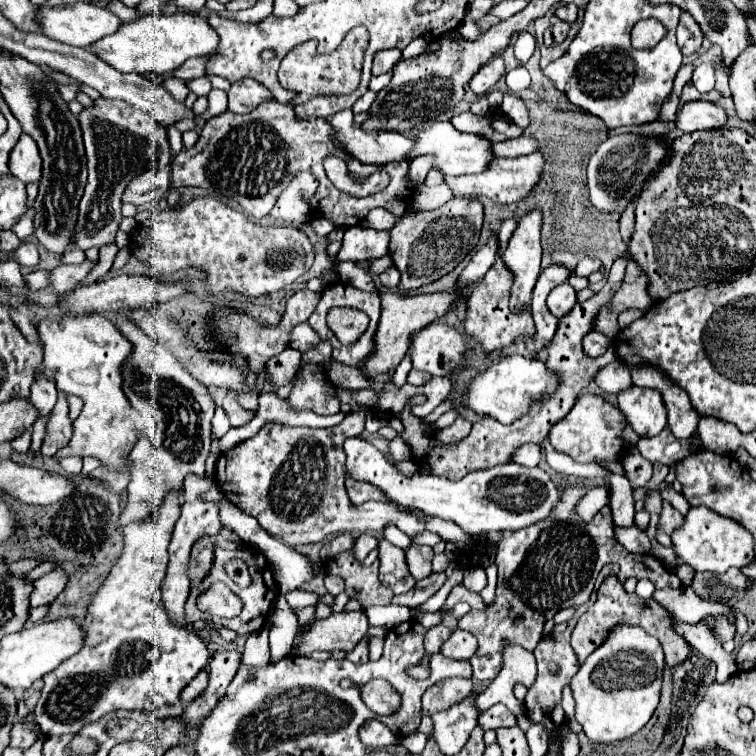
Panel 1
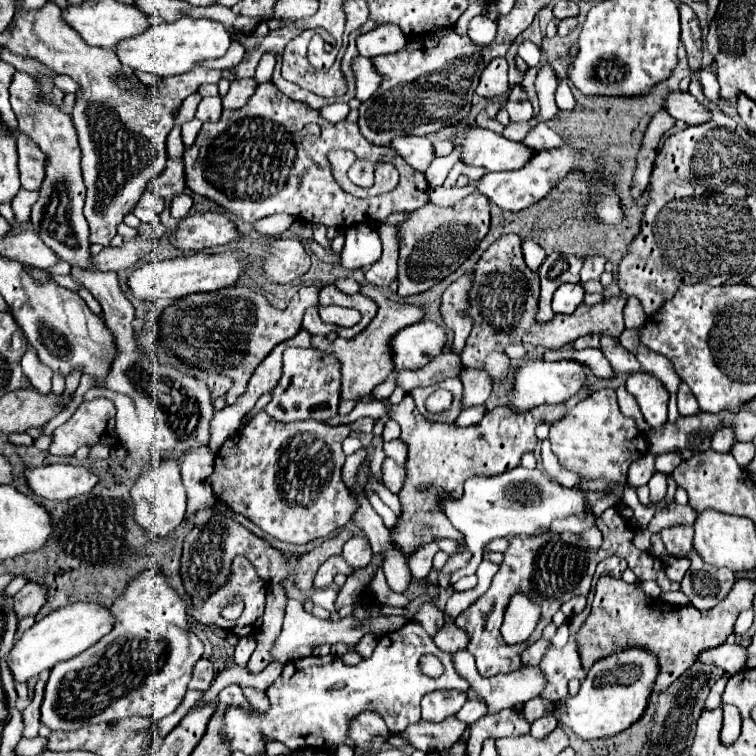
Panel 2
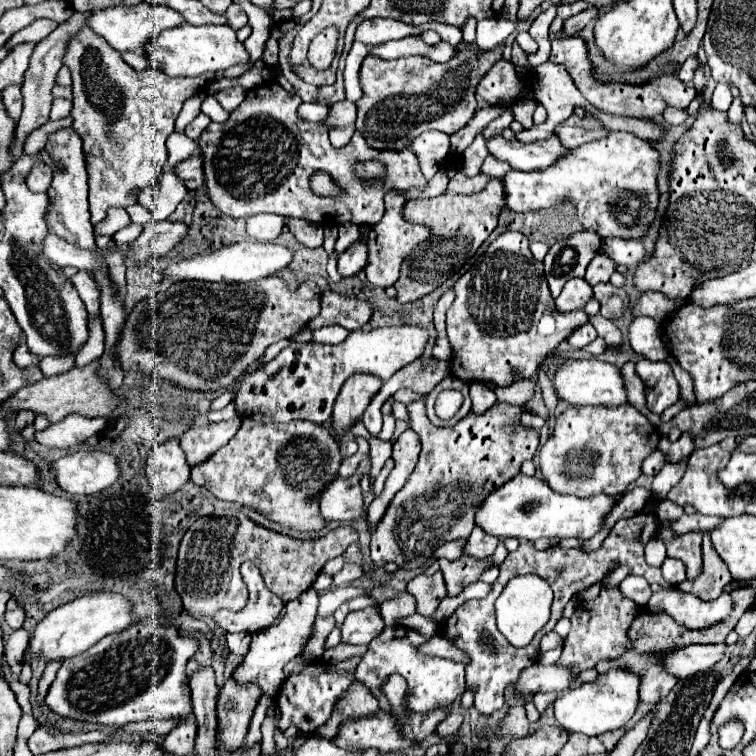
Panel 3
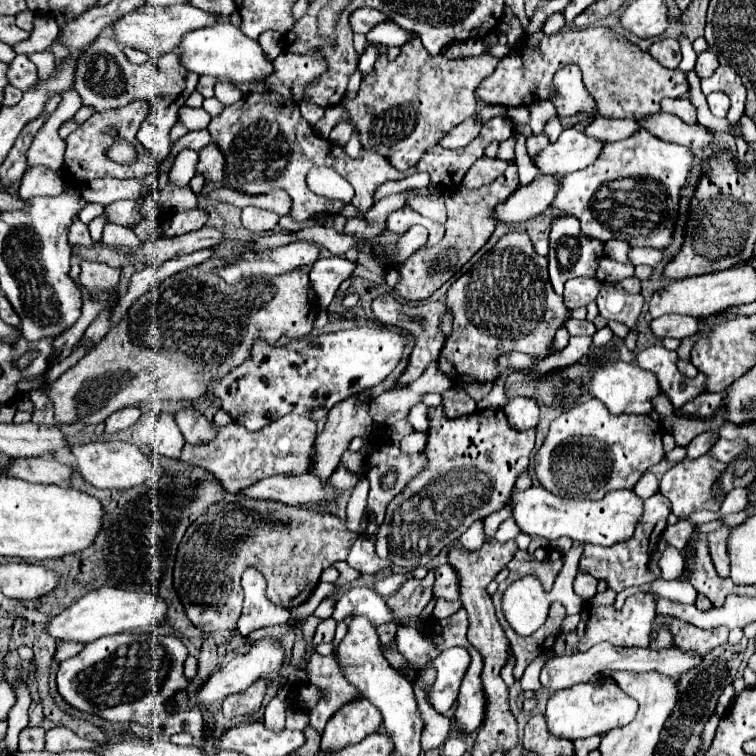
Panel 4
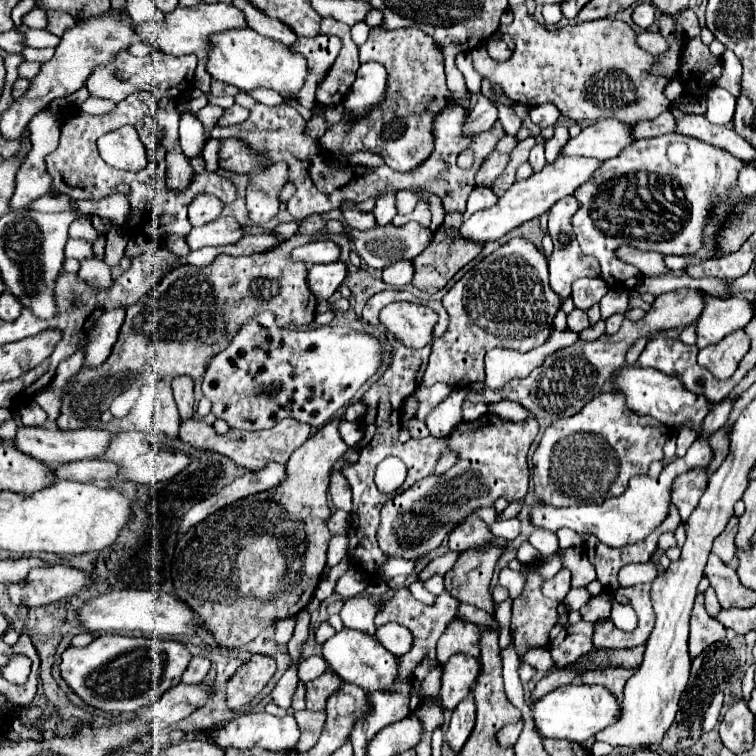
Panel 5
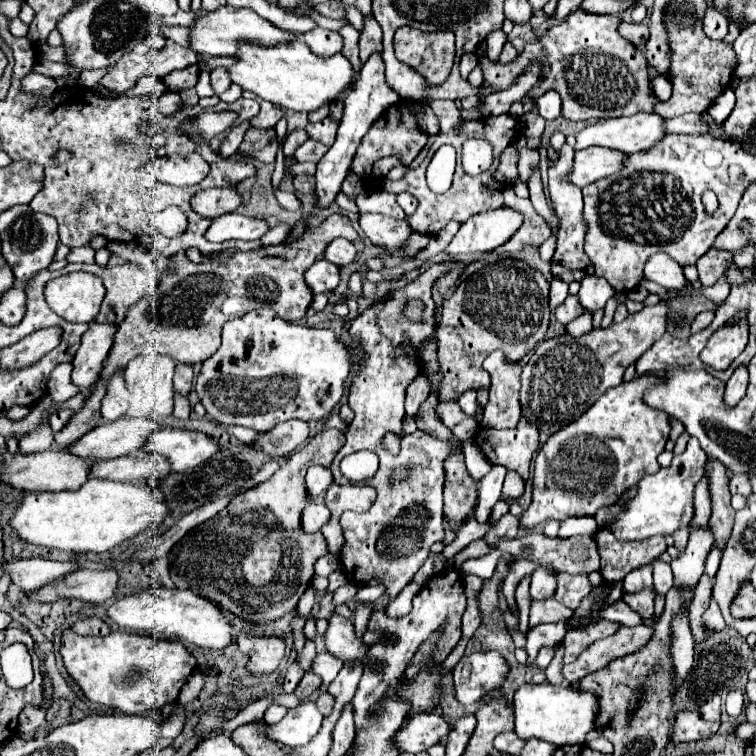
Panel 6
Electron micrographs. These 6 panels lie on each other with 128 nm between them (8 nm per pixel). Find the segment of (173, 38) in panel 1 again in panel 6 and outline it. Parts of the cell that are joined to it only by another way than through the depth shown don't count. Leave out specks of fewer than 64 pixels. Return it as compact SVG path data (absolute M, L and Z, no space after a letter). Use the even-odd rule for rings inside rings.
M300 38L292 44L280 44L276 48L242 44L236 58L238 62L228 68L232 82L254 92L262 100L294 112L318 110L320 106L344 96L356 80L356 72L344 54L338 52L334 56L318 56Z

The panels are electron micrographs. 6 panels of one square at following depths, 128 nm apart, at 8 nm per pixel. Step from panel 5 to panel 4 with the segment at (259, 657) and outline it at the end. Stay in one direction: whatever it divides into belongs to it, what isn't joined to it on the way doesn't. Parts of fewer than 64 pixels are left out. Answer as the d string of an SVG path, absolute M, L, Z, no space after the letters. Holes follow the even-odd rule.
M258 680L256 684L248 686L244 692L232 694L224 700L222 704L222 712L226 718L234 718L234 716L244 716L244 714L252 714L260 708L262 698L266 694L266 680Z

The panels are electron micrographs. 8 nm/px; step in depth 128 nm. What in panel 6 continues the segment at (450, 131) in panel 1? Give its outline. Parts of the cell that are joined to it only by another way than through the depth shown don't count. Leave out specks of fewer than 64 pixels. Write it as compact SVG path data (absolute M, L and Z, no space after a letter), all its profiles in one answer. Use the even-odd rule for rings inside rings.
M638 112L628 118L608 118L586 126L576 136L576 150L588 146L616 148L626 154L648 150L666 136L664 118L656 112Z

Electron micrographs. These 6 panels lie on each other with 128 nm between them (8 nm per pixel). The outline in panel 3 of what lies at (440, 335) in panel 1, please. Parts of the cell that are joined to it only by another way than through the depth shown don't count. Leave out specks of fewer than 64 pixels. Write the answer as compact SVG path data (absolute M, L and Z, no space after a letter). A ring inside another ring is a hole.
M390 326L370 332L354 330L342 344L292 342L274 360L246 372L234 390L232 404L240 418L256 422L288 422L294 418L324 424L344 382L354 374L372 374L388 380L396 370L414 362L428 340L426 330L416 326Z

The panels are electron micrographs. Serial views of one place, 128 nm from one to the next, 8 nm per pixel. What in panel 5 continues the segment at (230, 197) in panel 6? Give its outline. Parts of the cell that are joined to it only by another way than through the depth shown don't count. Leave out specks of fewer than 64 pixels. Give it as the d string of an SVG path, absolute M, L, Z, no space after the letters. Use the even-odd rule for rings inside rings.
M198 194L188 206L188 220L192 226L202 226L206 222L216 220L222 214L224 202L212 194Z

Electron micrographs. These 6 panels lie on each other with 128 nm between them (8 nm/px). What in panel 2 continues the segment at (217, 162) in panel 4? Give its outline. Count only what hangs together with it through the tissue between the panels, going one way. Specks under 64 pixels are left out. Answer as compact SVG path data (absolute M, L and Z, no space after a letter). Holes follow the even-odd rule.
M168 160L164 172L148 184L148 190L162 198L174 198L186 190L186 176L184 176L184 162L174 162Z

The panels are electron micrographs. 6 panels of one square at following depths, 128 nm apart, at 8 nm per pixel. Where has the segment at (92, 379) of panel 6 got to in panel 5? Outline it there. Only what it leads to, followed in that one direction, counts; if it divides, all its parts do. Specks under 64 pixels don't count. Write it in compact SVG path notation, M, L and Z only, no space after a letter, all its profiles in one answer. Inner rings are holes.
M118 308L104 312L104 316L100 316L96 324L88 330L88 342L84 346L84 364L88 368L98 368L110 356L110 350L118 338L122 322L124 310Z

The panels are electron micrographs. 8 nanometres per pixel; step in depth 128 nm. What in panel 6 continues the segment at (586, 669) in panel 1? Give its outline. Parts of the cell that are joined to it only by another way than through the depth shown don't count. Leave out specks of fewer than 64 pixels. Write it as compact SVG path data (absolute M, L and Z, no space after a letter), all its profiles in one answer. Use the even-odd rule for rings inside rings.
M522 684L514 694L514 718L516 734L528 742L530 738L554 742L554 744L582 744L586 734L594 730L598 714L598 700L592 692L574 692L570 686Z

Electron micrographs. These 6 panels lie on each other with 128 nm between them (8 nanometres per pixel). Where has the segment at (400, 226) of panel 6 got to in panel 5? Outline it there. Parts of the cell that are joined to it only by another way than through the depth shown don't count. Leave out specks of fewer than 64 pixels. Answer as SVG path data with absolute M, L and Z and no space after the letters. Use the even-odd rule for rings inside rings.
M350 208L350 210L344 210L344 218L354 230L360 230L360 232L374 230L378 226L378 222L376 222L372 212L360 212L360 210L352 210Z

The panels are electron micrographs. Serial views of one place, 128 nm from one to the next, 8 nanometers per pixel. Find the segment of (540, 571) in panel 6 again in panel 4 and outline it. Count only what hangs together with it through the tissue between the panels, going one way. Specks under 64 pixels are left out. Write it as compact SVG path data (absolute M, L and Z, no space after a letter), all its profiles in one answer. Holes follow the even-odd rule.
M582 546L570 548L564 554L564 566L562 566L560 574L556 576L554 586L550 590L550 598L562 602L566 606L568 614L578 614L578 612L582 612L582 606L584 606L584 600L580 600L580 596L576 596L576 592L572 588L572 582L578 574L580 556L582 556Z

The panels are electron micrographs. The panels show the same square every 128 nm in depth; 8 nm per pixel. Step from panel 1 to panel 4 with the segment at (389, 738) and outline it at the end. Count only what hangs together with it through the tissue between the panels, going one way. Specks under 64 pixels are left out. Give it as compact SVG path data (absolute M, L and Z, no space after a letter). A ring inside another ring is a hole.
M312 654L310 660L306 662L306 668L310 674L308 682L318 686L320 690L320 700L310 712L310 724L316 730L324 730L330 716L348 700L360 696L360 692L356 686L348 684L348 680L342 676L340 664L336 662L334 656Z

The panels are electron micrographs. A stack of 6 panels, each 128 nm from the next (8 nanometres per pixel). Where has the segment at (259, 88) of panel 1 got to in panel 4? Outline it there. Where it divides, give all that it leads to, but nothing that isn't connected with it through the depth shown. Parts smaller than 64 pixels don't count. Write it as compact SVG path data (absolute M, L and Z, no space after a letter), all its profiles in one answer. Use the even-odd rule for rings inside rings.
M216 82L216 86L214 86L214 96L216 96L222 104L230 106L230 104L234 104L236 100L240 100L244 94L242 94L242 90L240 90L238 86L234 86L234 84Z

